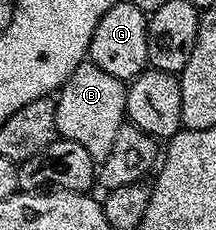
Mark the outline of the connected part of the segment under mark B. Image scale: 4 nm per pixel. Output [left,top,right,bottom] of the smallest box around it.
[56,59,128,162]

